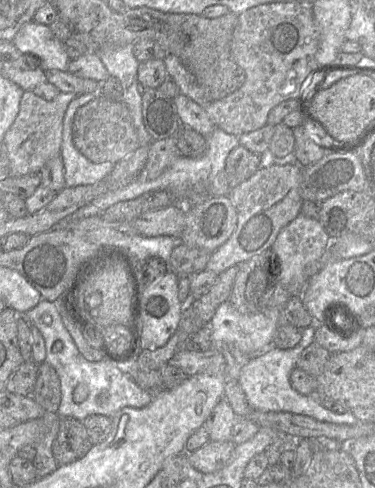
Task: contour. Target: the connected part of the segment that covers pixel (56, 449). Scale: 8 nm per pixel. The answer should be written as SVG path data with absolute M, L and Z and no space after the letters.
M61 418L59 431L52 444L53 456L58 466L82 458L93 445L83 421Z

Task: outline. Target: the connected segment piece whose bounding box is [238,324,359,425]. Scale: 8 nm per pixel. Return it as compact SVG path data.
M315 324L307 326L302 331L300 342L290 349L280 349L270 346L265 352L251 355L249 362L241 368L238 383L245 394L249 406L253 410L289 412L314 418L317 421L333 424L356 424L359 420L351 411L342 414L327 409L315 395L303 395L291 385L290 375L297 366L302 351L315 341Z

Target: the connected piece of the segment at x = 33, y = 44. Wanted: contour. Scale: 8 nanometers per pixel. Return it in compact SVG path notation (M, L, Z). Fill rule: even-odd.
M31 20L17 31L12 42L23 54L34 56L43 70L67 71L71 59L49 26Z

